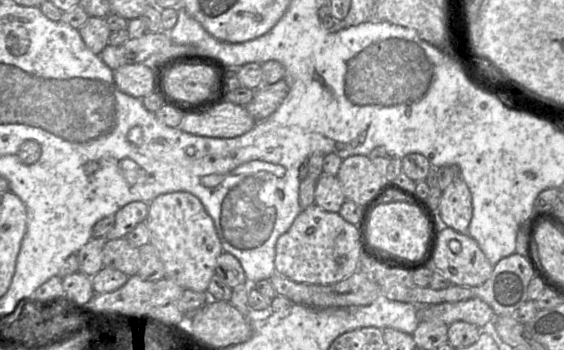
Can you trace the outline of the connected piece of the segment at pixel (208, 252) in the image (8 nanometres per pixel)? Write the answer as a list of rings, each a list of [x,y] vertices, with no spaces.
[[[187,191],[158,195],[149,203],[145,222],[149,229],[149,243],[159,254],[165,277],[183,289],[205,292],[223,249],[214,222],[199,198]]]

